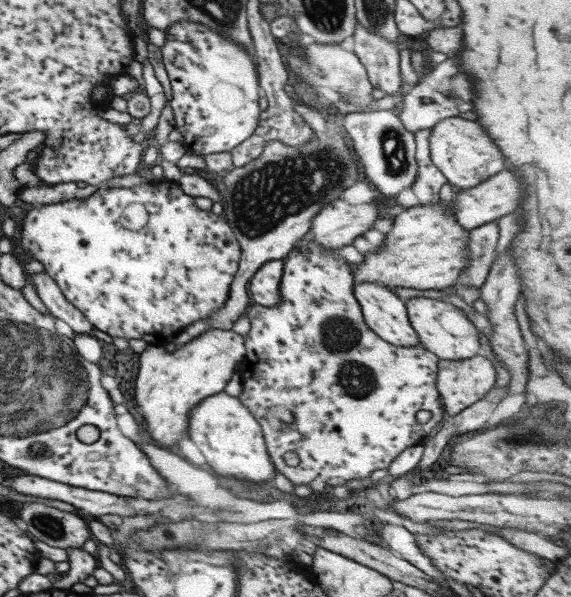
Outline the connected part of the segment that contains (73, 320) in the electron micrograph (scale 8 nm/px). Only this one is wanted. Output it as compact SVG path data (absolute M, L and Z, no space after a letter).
M46 272L34 274L28 277L38 292L38 296L42 299L46 309L53 317L64 320L69 324L73 331L77 333L86 333L94 336L93 324L82 315L68 300L65 294L62 294L61 288L52 280Z

